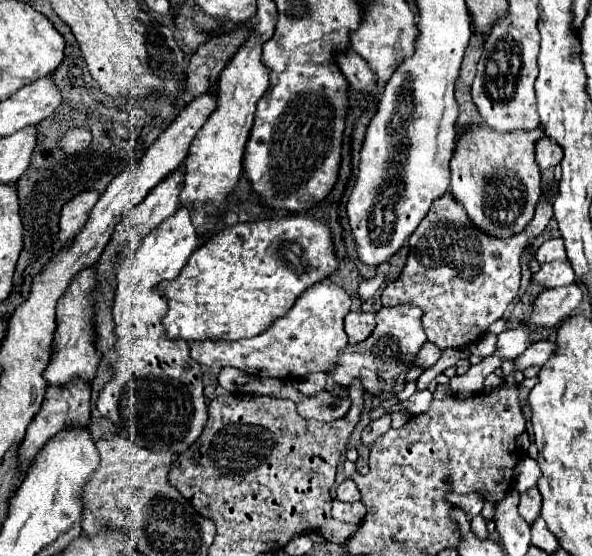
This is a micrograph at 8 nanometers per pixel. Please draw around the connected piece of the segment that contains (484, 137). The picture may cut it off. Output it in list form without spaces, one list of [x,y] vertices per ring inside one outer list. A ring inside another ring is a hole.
[[[472,125],[458,139],[450,161],[450,193],[466,209],[470,221],[490,237],[512,237],[526,229],[534,217],[534,207],[542,195],[540,169],[534,159],[534,143],[544,129],[494,133],[484,125]]]

